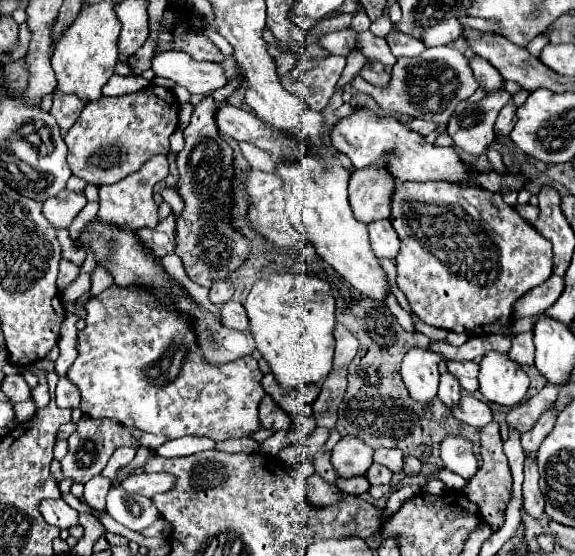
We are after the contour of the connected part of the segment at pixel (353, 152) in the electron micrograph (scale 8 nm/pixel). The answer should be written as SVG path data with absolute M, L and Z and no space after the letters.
M357 109L353 115L341 119L333 133L331 133L331 141L333 141L333 147L339 151L339 153L345 153L353 167L361 169L361 167L367 167L371 163L375 163L383 153L391 153L389 157L389 171L395 179L399 181L475 181L479 183L483 189L487 191L493 191L493 193L499 193L501 189L515 189L515 191L521 191L523 189L523 183L525 183L525 175L497 175L495 171L493 173L483 173L483 175L473 175L469 173L469 169L461 163L459 155L455 153L453 147L437 147L437 145L431 145L425 141L423 135L407 129L401 121L397 121L395 117L377 117L369 111L363 111L363 109Z

